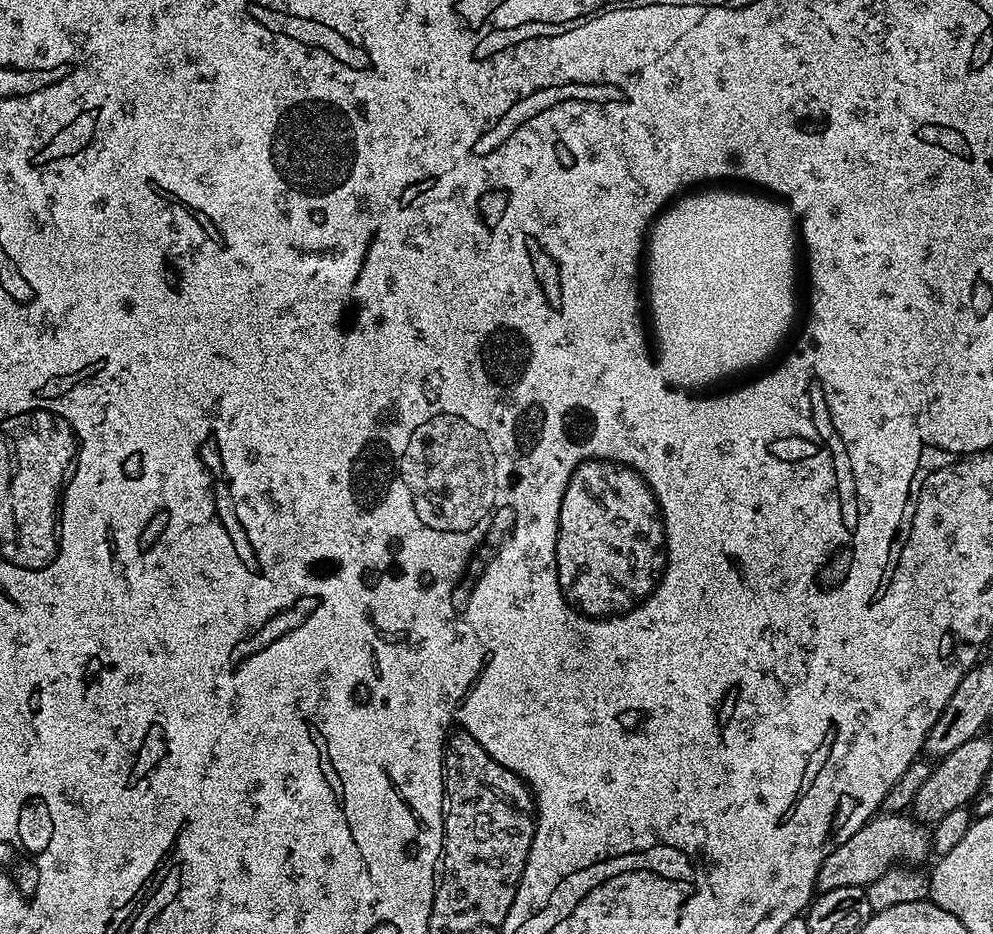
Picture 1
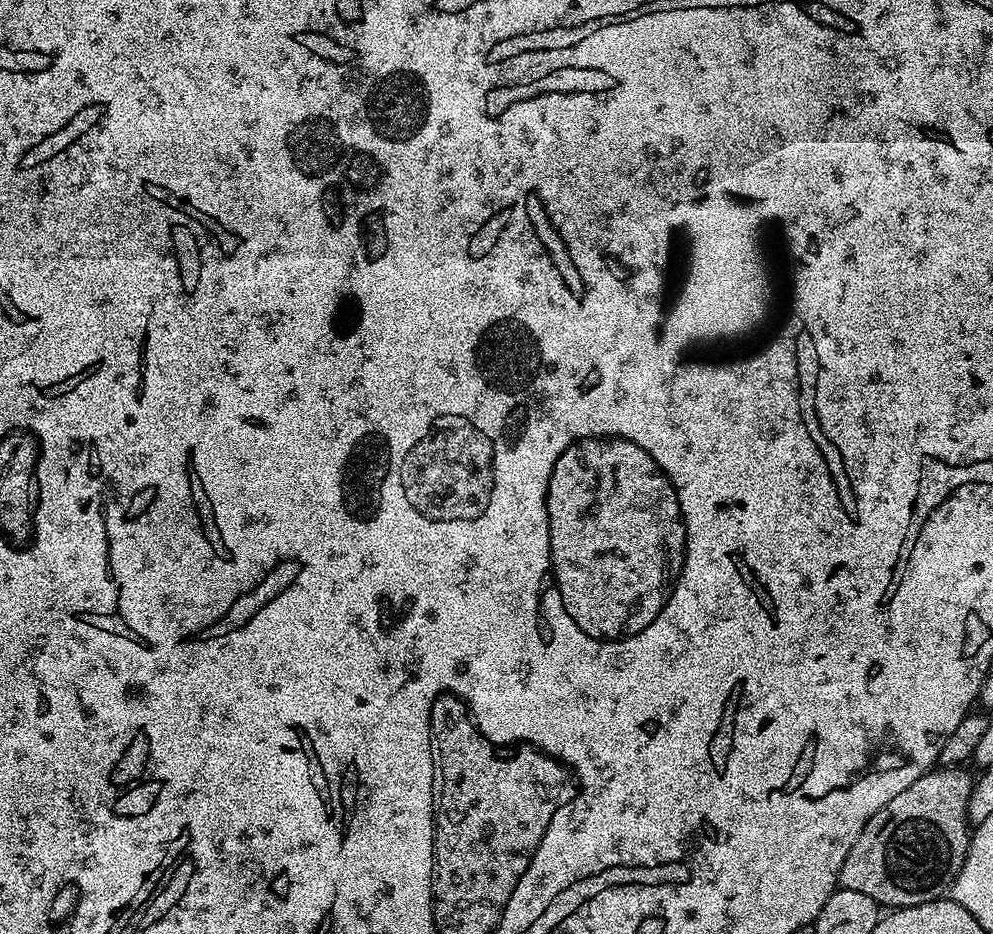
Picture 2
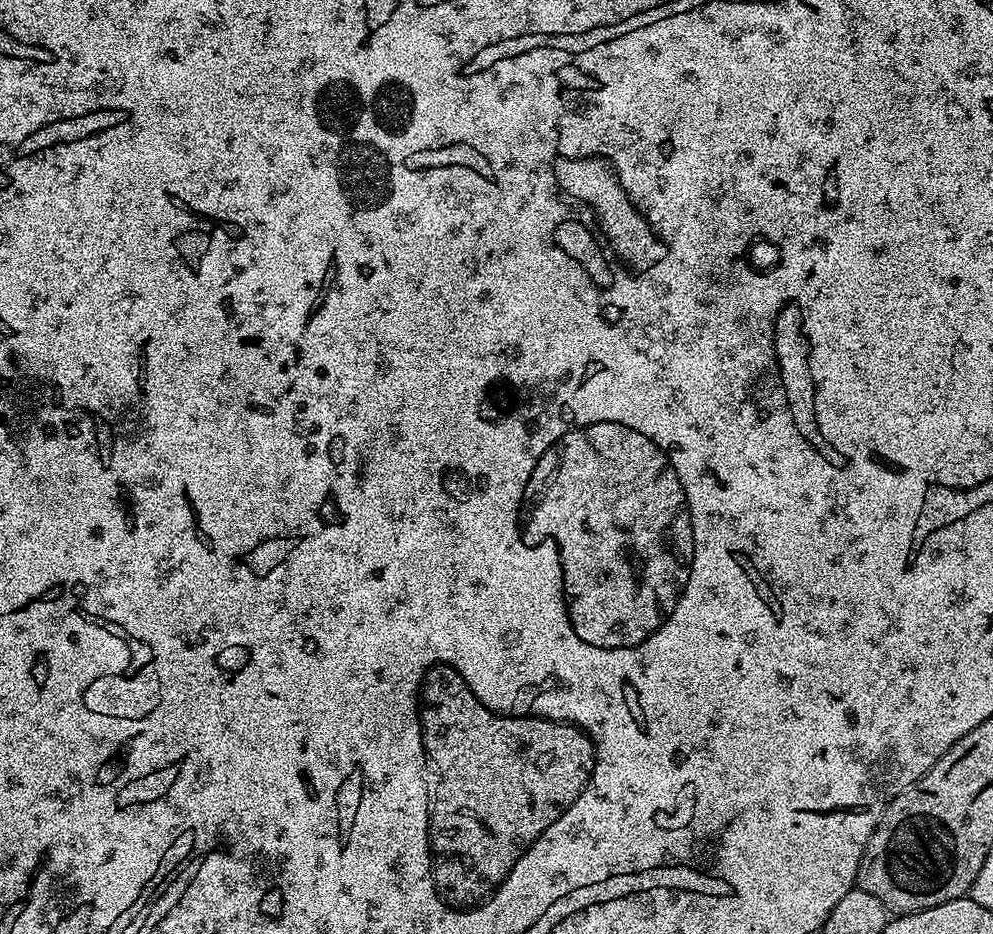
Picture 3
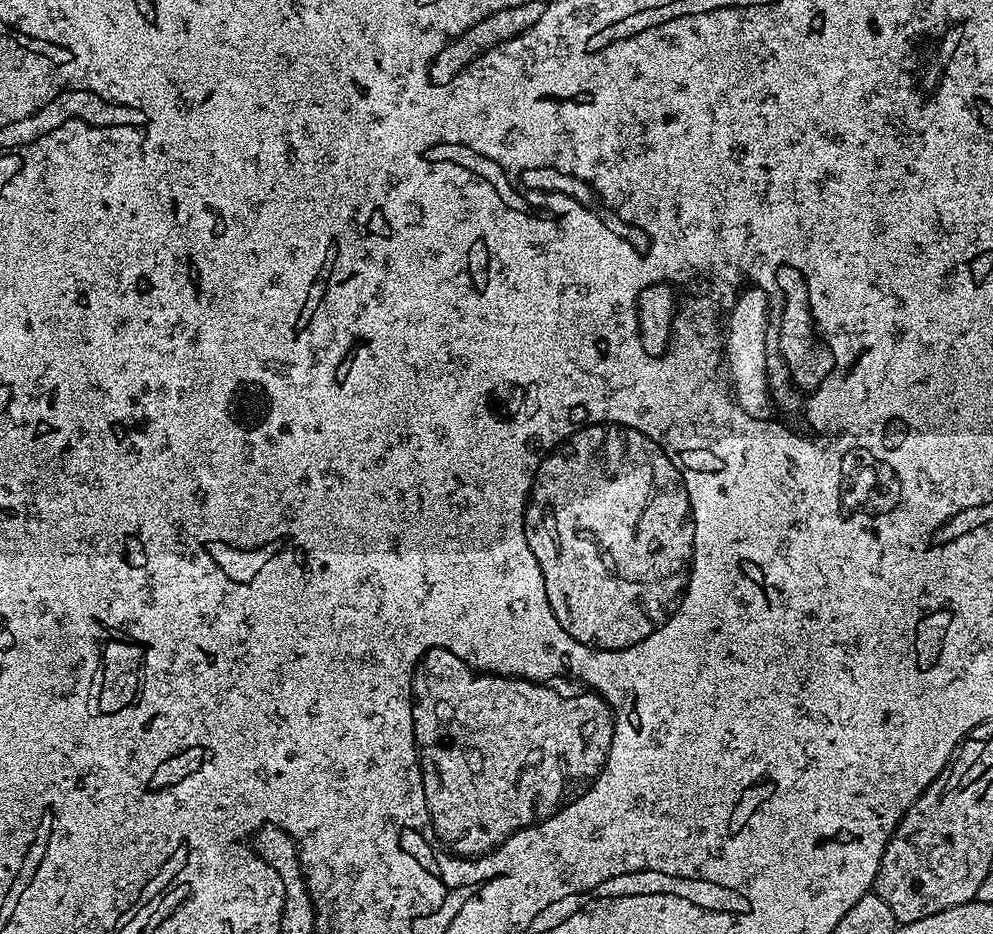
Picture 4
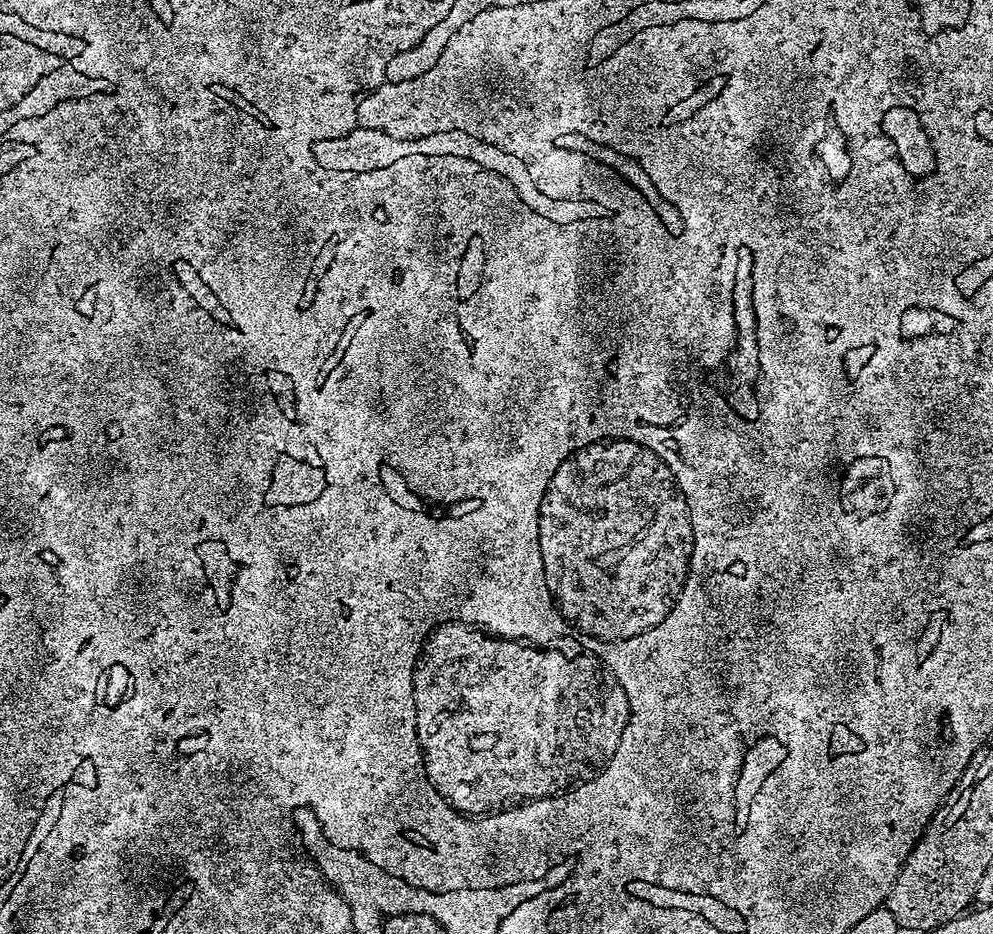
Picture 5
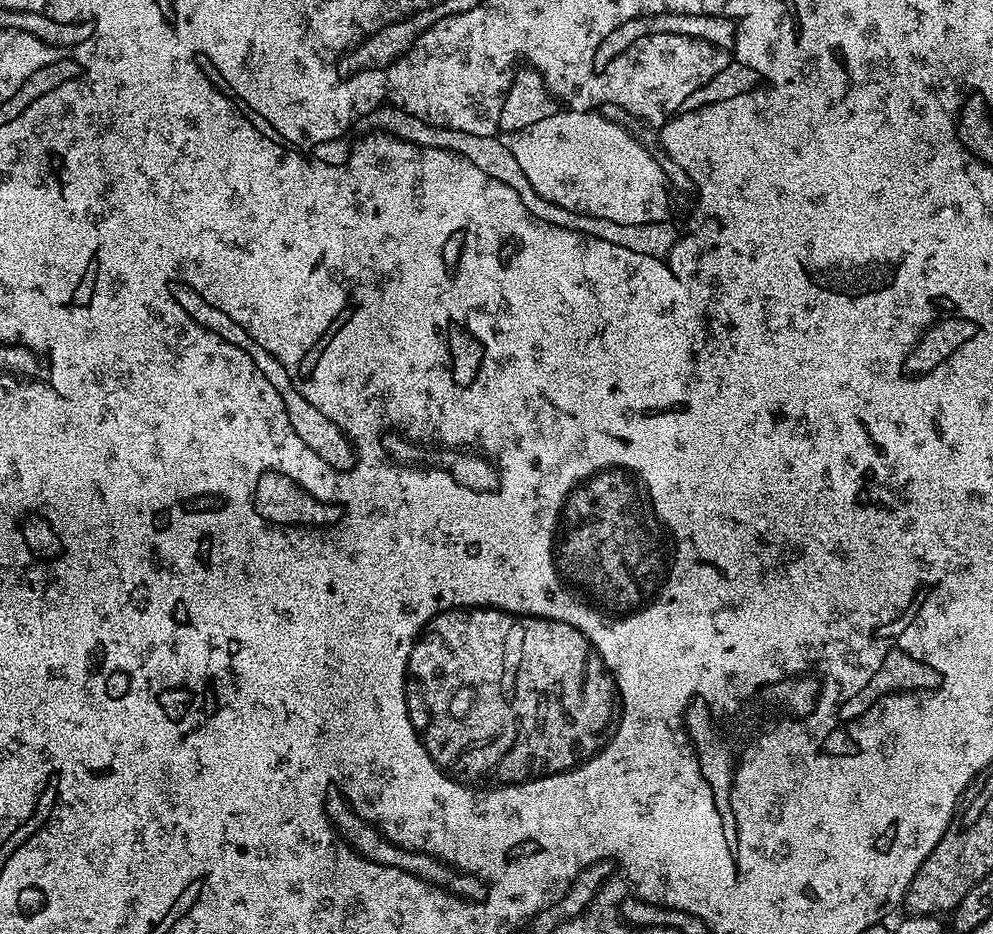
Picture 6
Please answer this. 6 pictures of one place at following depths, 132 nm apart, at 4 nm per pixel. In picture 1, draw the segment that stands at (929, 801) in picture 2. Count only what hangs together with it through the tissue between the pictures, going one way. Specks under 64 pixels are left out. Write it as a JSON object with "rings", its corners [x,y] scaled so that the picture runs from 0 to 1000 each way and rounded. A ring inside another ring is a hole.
{"rings":[[[914,872],[883,873],[831,919],[822,937],[821,954],[848,953],[848,949],[871,952],[907,923],[922,927],[926,925],[925,921],[933,920],[938,912],[936,888],[925,878]]]}

